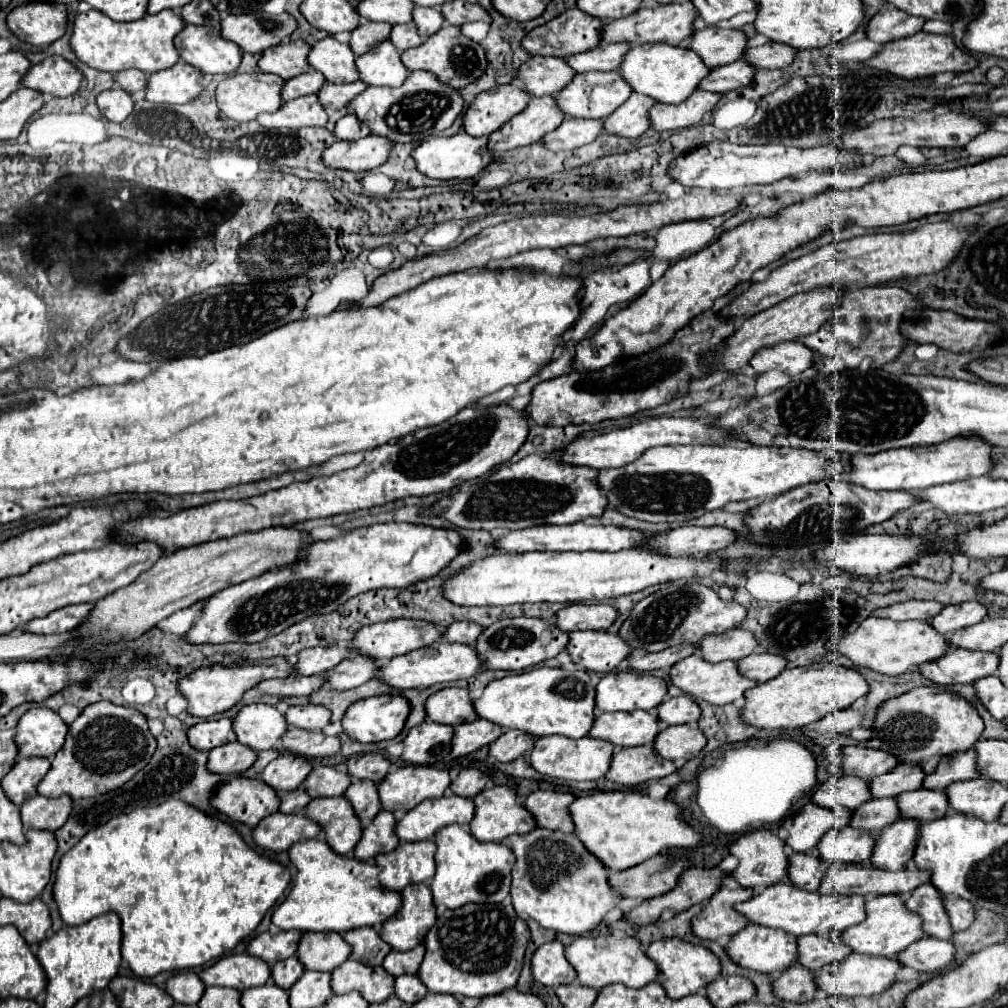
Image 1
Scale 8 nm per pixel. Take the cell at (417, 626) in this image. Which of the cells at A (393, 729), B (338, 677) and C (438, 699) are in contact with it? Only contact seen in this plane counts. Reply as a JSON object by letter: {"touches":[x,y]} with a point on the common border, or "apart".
{"A":"apart","B":{"touches":[369,656]},"C":"apart"}

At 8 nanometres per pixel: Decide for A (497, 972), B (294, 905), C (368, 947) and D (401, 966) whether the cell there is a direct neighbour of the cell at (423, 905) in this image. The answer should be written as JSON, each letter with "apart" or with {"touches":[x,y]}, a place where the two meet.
{"A":{"touches":[431,927]},"B":{"touches":[395,913]},"C":{"touches":[384,940]},"D":{"touches":[409,949]}}

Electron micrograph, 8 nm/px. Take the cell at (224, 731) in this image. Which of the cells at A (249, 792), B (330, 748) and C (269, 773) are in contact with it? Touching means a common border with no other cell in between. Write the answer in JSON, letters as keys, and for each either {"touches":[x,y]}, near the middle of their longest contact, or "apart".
{"A":"apart","B":"apart","C":"apart"}

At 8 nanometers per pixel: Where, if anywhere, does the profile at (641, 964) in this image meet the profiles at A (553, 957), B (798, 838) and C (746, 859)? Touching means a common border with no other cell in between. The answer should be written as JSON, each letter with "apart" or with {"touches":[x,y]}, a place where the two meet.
{"A":{"touches":[571,964]},"B":"apart","C":"apart"}

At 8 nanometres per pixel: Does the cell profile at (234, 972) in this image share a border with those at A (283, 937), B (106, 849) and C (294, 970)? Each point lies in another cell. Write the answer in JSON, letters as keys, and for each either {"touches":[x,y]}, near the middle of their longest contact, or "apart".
{"A":{"touches":[259,958]},"B":{"touches":[220,956]},"C":{"touches":[270,973]}}

